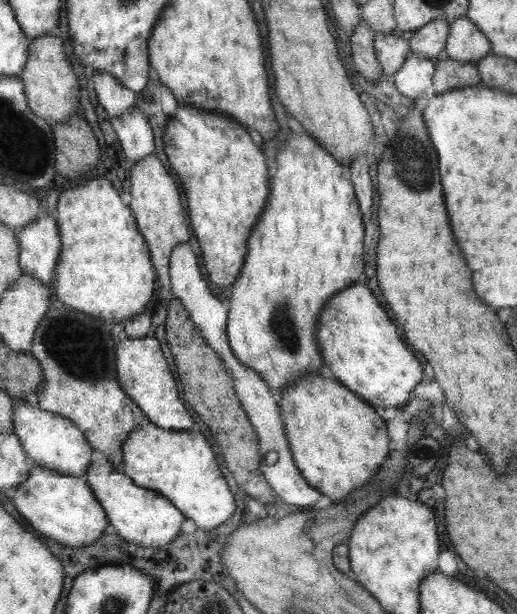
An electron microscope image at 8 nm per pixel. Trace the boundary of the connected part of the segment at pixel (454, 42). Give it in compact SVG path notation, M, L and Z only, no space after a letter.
M466 16L449 23L449 32L445 42L445 52L449 59L465 63L476 63L488 54L490 46L486 38L477 30L477 26Z

